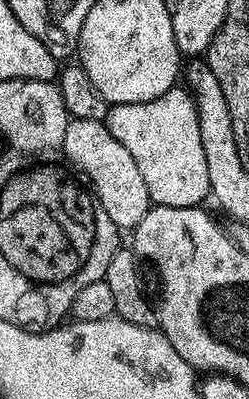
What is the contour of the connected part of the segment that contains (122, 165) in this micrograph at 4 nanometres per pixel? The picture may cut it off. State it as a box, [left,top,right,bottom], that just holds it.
[61,118,152,229]

